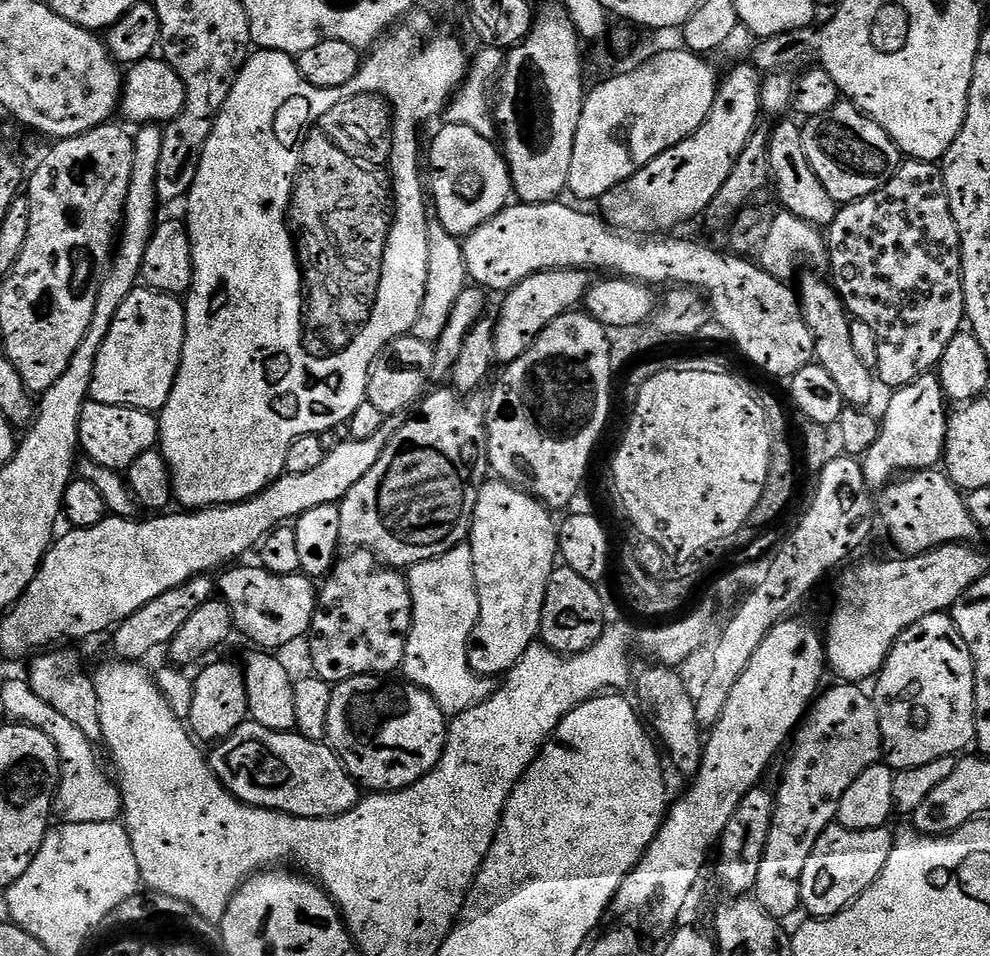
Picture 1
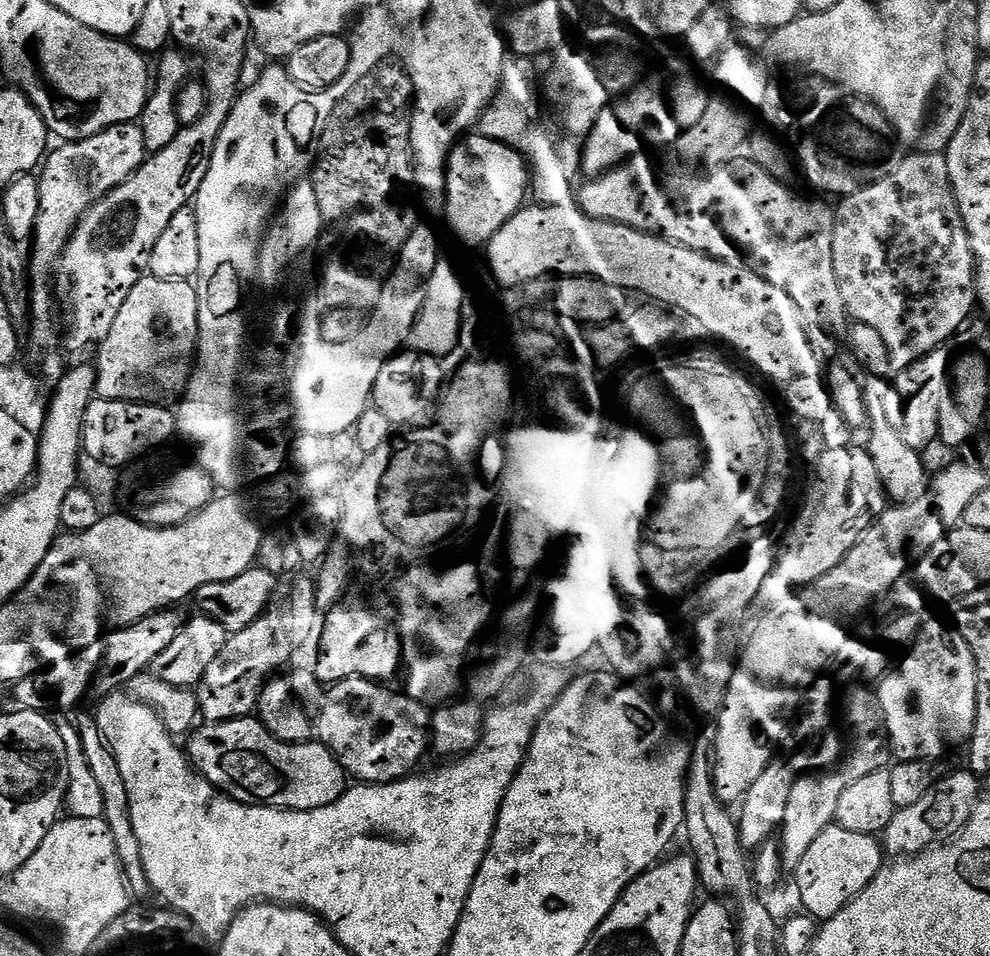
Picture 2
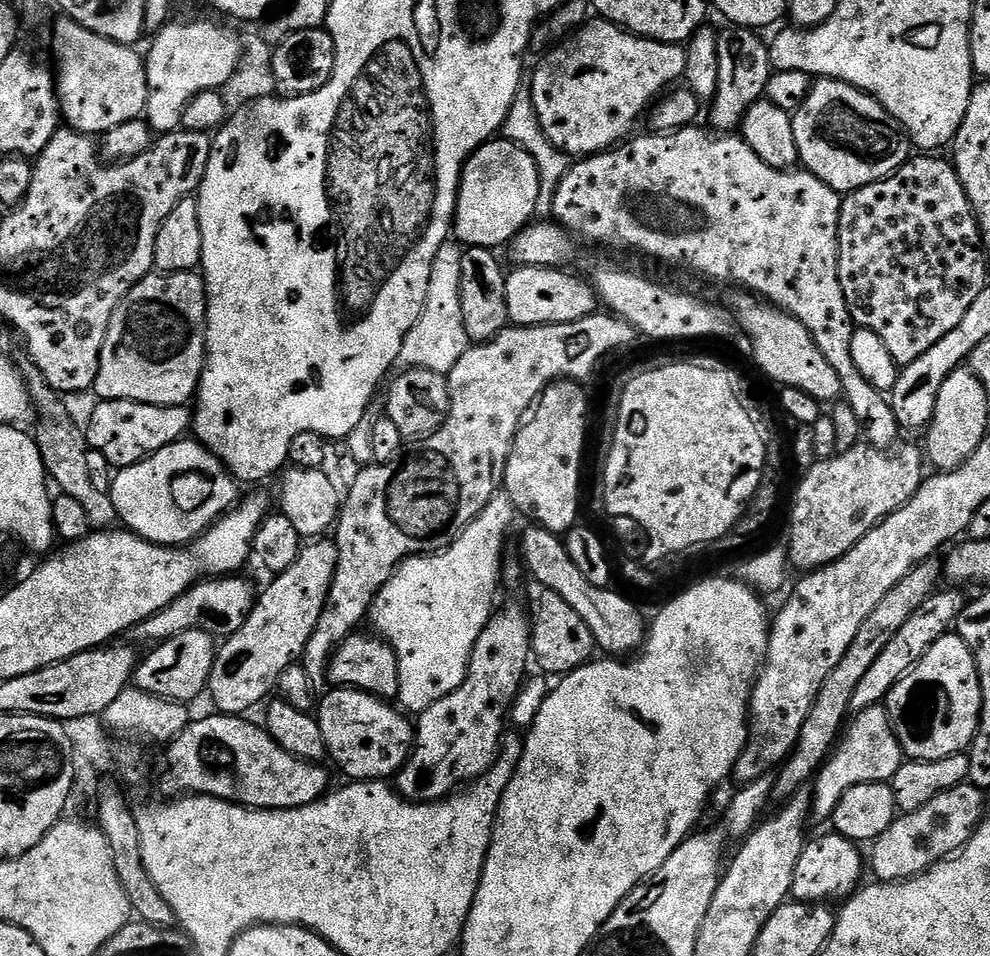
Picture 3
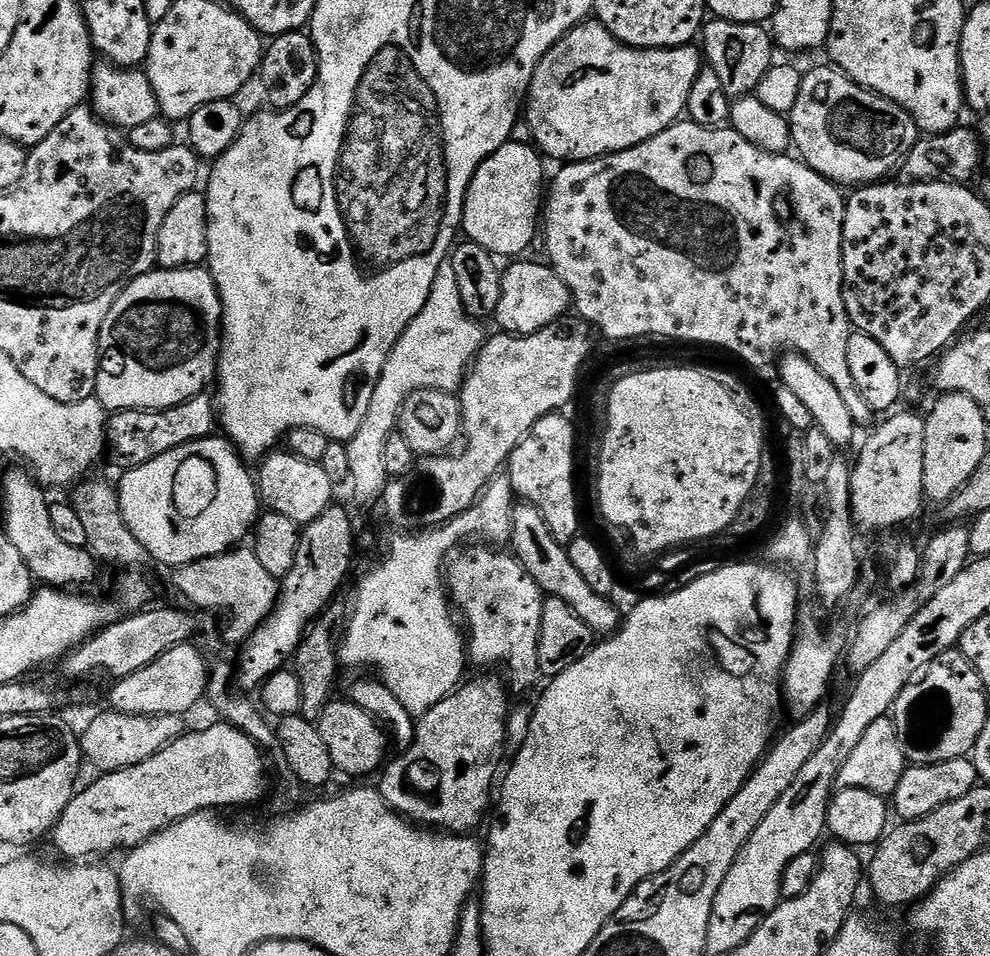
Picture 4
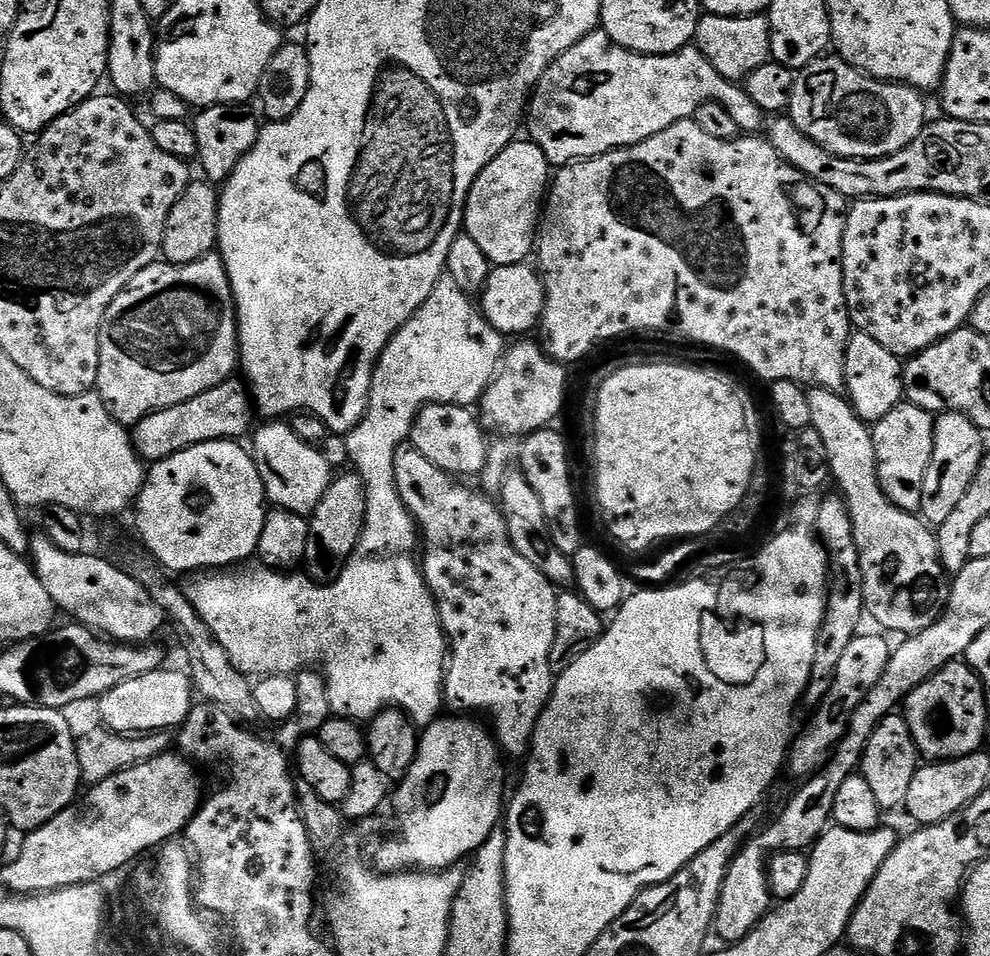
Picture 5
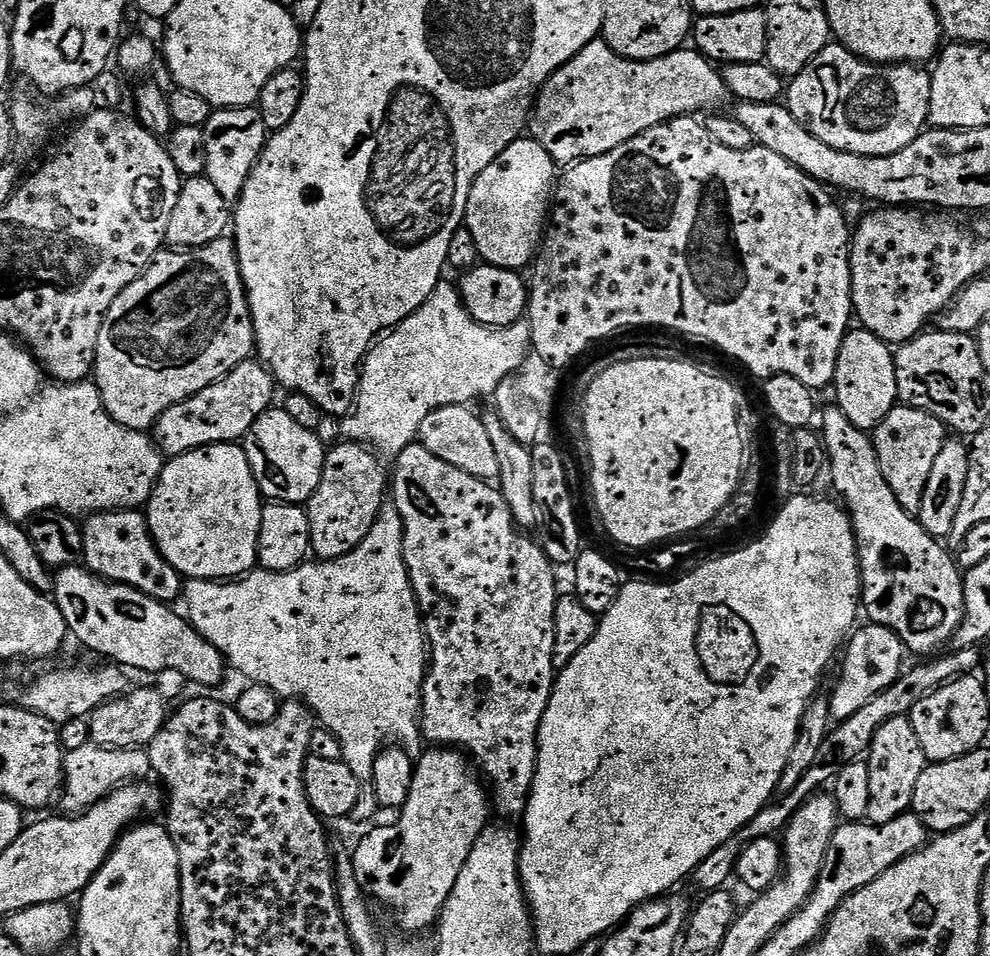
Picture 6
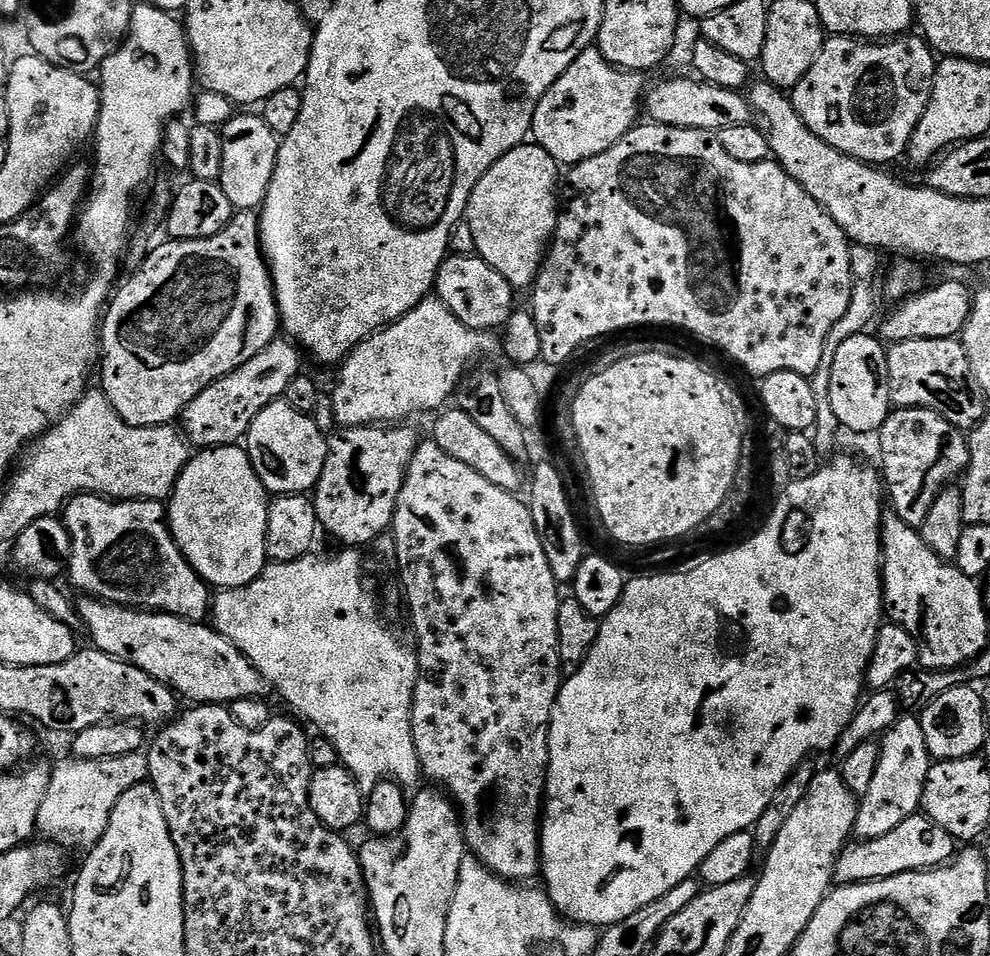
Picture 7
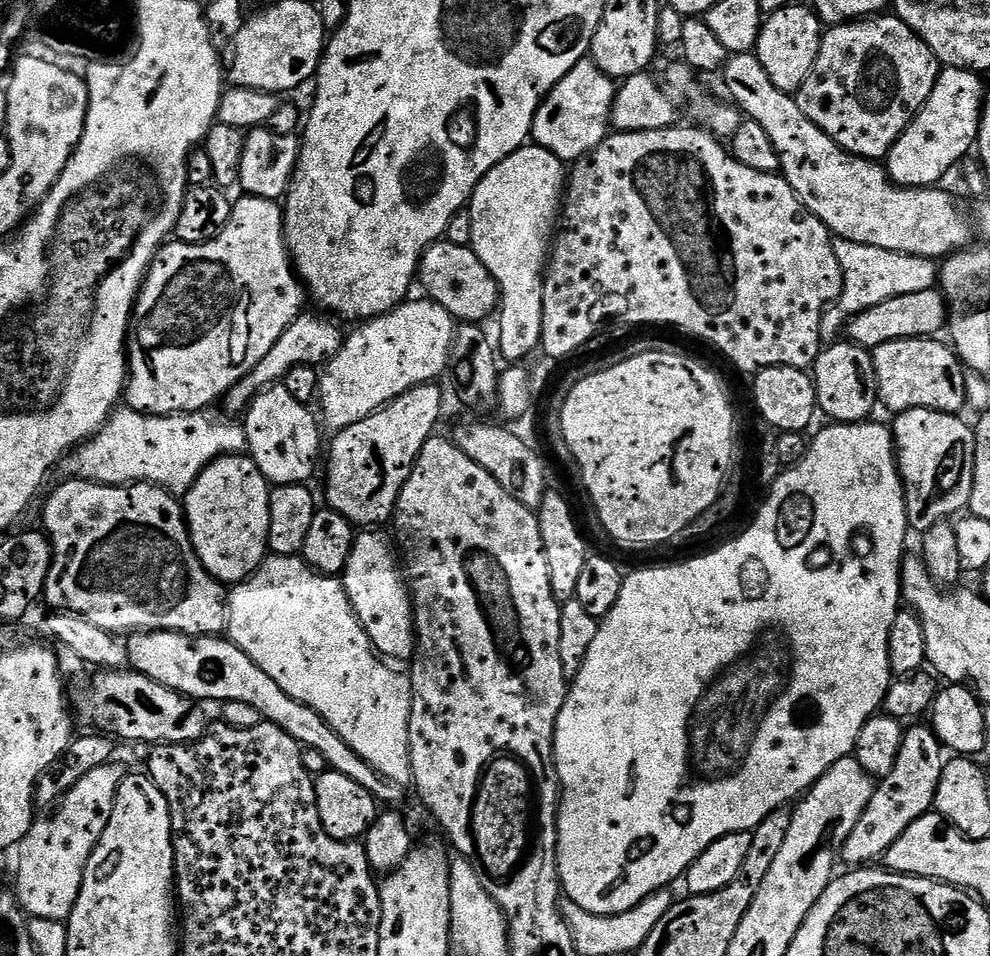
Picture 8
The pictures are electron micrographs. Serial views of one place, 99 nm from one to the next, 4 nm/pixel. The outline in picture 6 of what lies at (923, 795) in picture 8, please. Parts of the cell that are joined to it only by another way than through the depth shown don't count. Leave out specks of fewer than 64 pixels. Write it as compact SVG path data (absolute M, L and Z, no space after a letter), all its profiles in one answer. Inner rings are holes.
M908 716L890 718L890 722L886 722L878 734L874 734L872 748L866 757L870 770L870 810L866 817L867 823L885 824L905 815L912 807L918 777L929 762L928 755L922 750L922 742L918 742L918 734L914 734L911 719Z

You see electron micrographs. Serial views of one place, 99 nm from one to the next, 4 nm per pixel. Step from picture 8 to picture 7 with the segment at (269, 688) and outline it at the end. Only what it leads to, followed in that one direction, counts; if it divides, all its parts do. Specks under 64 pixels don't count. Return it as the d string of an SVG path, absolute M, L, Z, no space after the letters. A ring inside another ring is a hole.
M95 598L81 599L78 604L83 631L88 631L91 643L100 652L110 654L127 664L133 664L150 674L158 682L167 684L173 692L196 704L222 704L230 706L242 698L260 698L266 685L260 671L233 646L215 627L195 620L183 620L165 612L146 612L139 608L123 608Z

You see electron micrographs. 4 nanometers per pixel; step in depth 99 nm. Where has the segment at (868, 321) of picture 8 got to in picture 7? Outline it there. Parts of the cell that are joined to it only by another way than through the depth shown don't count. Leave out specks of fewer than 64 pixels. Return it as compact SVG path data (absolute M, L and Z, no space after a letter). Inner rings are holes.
M946 280L937 285L937 288L925 287L915 296L899 301L878 331L879 339L894 345L907 340L950 340L959 337L972 309L973 293L962 281Z

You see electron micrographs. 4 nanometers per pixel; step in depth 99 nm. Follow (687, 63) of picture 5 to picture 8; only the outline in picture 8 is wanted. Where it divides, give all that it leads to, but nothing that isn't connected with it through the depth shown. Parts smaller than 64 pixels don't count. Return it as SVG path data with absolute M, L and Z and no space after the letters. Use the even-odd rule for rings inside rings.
M591 58L579 60L574 70L544 97L532 123L531 139L553 152L559 160L581 160L609 135L617 87L617 81L607 76Z

